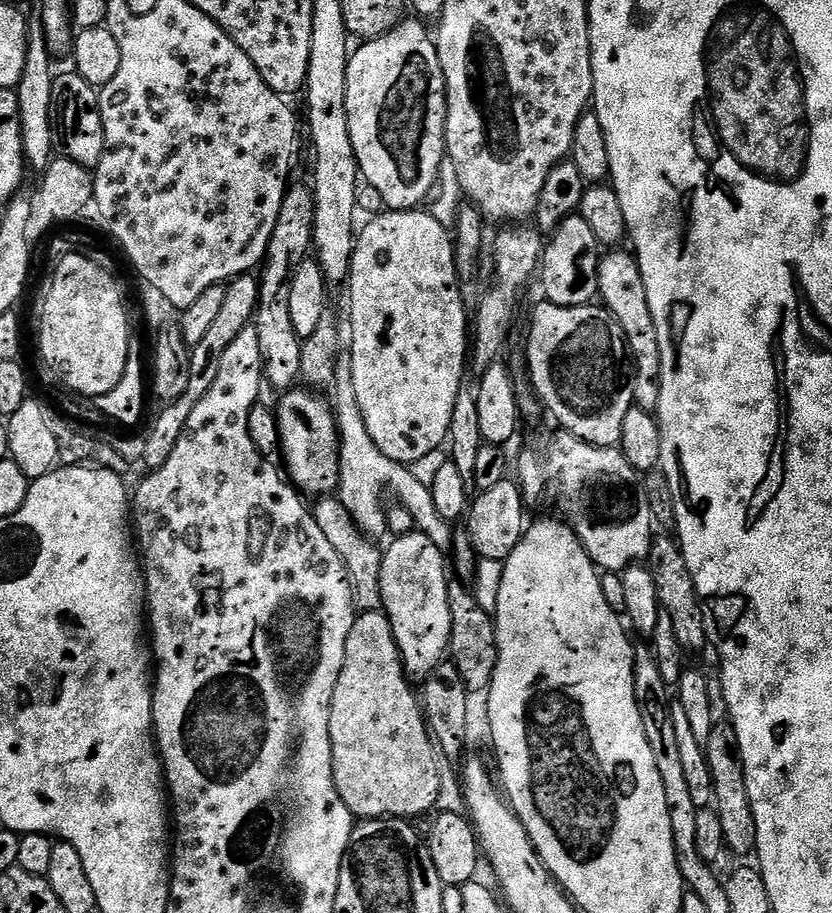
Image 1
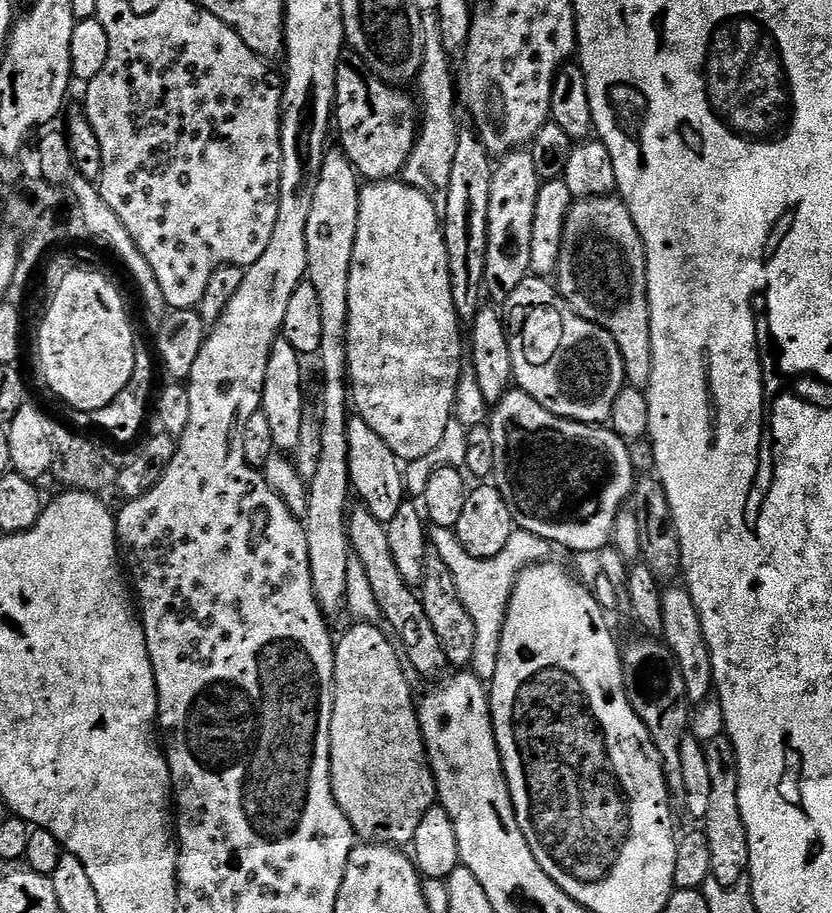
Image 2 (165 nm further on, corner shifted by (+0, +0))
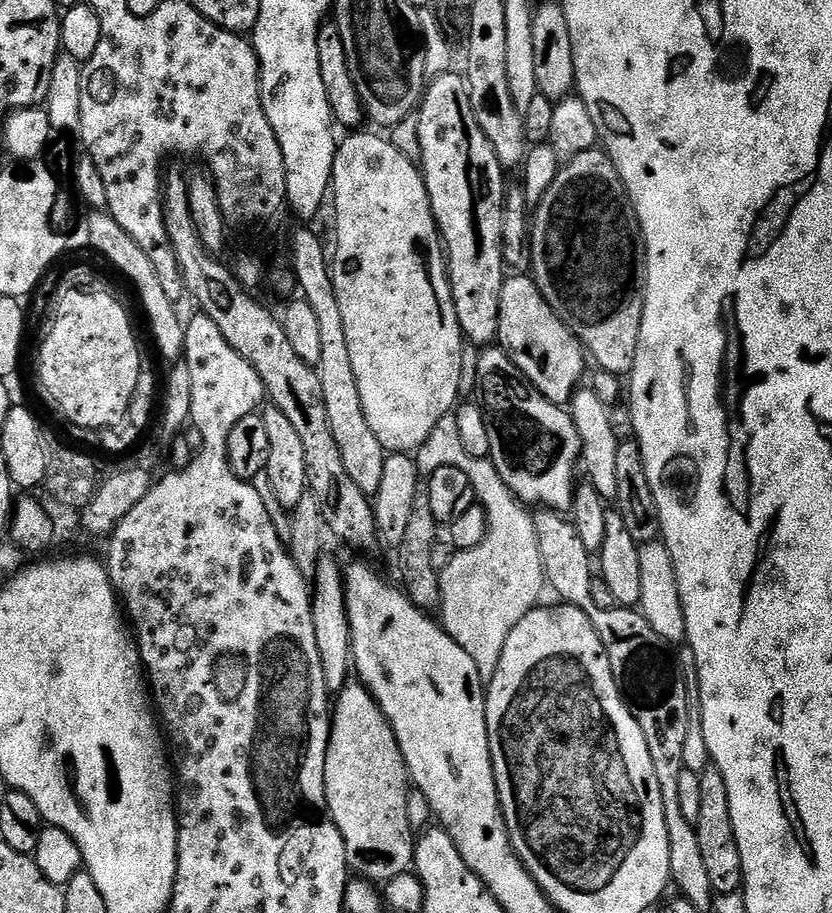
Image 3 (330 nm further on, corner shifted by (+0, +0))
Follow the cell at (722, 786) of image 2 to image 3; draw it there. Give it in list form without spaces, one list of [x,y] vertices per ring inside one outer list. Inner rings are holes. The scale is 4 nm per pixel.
[[[709,766],[704,772],[699,773],[700,785],[698,786],[698,847],[702,849],[702,858],[710,877],[710,886],[713,893],[728,895],[741,891],[744,883],[742,870],[742,854],[738,854],[738,842],[734,838],[734,822],[730,822],[730,794],[726,794],[726,778],[714,767]]]

